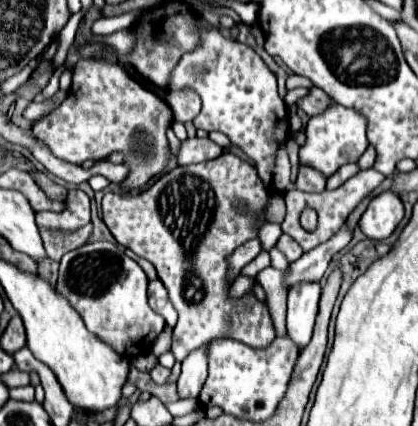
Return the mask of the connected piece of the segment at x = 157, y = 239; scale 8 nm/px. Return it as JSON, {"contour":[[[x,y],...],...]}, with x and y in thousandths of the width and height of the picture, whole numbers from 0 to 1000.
{"contour":[[[545,354],[505,380],[423,390],[342,451],[256,451],[246,460],[246,521],[289,577],[313,582],[328,601],[352,606],[376,629],[380,657],[395,667],[404,700],[428,732],[423,765],[414,770],[409,817],[423,850],[438,850],[467,817],[481,817],[510,793],[557,793],[600,817],[639,817],[653,803],[658,770],[644,723],[610,700],[605,681],[577,700],[557,700],[548,690],[553,667],[543,615],[562,582],[600,559],[615,559],[624,531],[634,526],[629,493],[639,488],[644,465],[648,460],[629,437],[610,390]]]}

